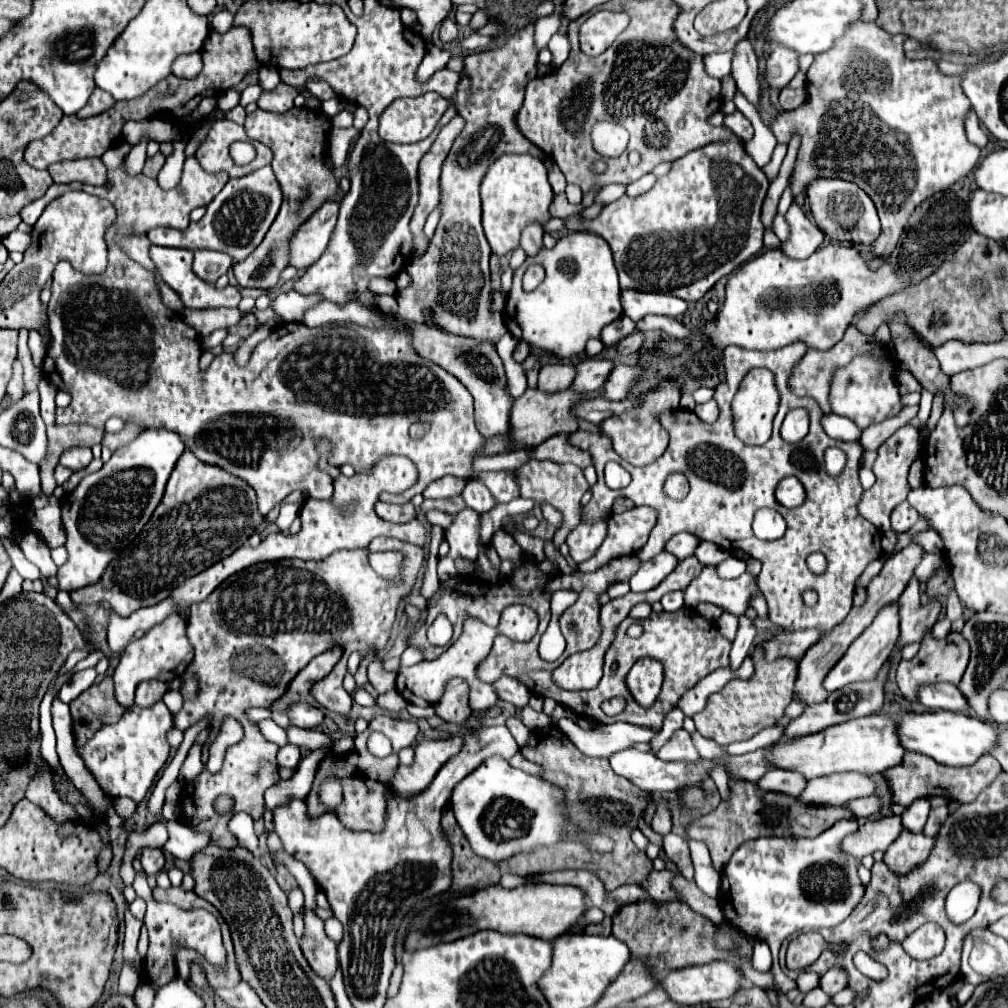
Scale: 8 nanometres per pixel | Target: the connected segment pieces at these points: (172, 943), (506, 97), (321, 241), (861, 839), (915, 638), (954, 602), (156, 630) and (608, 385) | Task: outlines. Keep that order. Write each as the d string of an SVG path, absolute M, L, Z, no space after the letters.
M139 871L135 875L133 881L133 889L135 893L145 899L147 903L147 915L145 915L145 927L149 929L149 953L145 957L145 977L155 985L155 989L159 989L161 985L169 983L175 975L175 949L173 947L191 947L197 953L201 953L207 961L215 963L215 965L223 965L225 963L225 949L221 943L221 929L217 919L205 911L205 909L191 909L191 911L183 911L171 903L157 903L151 895L151 889L147 885L145 873Z
M527 25L525 29L517 31L503 47L493 47L489 51L471 53L463 61L461 79L455 91L455 97L451 97L447 103L449 107L455 107L455 111L465 119L465 127L455 139L443 169L439 177L439 189L441 189L441 217L435 229L433 243L423 253L423 257L413 259L409 263L409 273L413 277L413 285L405 291L397 291L397 315L405 321L423 323L423 307L433 309L433 319L445 327L447 331L455 335L465 335L477 341L491 341L497 343L505 333L507 327L503 323L503 317L499 313L491 311L491 283L489 283L489 243L483 235L481 227L481 199L479 199L479 185L483 181L483 173L491 167L491 161L495 157L501 157L503 153L529 153L535 157L541 157L543 151L537 145L531 145L531 141L519 131L517 127L517 113L523 103L523 93L527 81L537 77L537 49L533 43L533 25Z
M325 201L299 229L289 237L289 267L305 271L327 249L339 213L337 201Z
M897 815L869 819L867 823L861 823L855 833L843 839L843 851L851 853L851 857L855 859L863 859L865 855L871 855L875 851L885 851L901 831L903 825L901 817Z
M915 579L907 585L903 595L899 597L899 603L901 603L901 635L897 639L895 649L903 649L905 645L919 643L925 631L935 625L942 610L941 603L936 599L921 605L919 585Z
M951 591L949 595L947 595L947 617L951 619L951 621L957 621L959 617L961 617L961 613L963 613L963 605L961 605L961 601L959 601L959 597L957 597L957 593L955 591Z
M171 613L163 623L149 629L141 639L135 639L129 643L129 647L123 651L121 661L113 673L115 697L123 707L133 705L133 695L135 695L135 689L141 681L149 681L149 679L173 681L175 677L179 679L185 673L185 669L189 667L191 657L193 657L193 647L187 639L185 627L187 627L187 623L181 619L181 615Z
M615 363L615 367L611 369L611 377L605 381L603 385L603 397L611 399L611 401L621 401L627 397L631 383L641 375L641 367L639 365L621 365Z

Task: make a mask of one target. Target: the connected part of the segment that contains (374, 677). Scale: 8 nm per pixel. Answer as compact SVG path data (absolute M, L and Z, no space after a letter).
M375 657L371 661L371 665L369 665L369 681L371 681L371 685L375 687L375 691L379 695L385 693L385 691L395 689L395 677L397 677L395 671L385 671L383 669L383 663L381 663L379 657Z

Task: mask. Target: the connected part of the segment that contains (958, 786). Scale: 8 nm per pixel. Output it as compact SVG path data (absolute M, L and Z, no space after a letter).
M907 751L903 761L899 765L887 769L883 775L887 779L893 803L899 803L899 805L907 807L907 805L911 805L911 801L915 801L919 797L937 797L937 795L957 799L959 803L969 803L997 777L999 771L1001 771L1001 765L991 755L983 755L981 761L977 761L975 765L967 765L967 767L959 769L959 767L939 765L931 757Z

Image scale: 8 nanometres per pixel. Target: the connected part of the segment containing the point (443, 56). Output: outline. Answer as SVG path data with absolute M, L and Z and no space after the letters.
M431 47L427 49L425 57L419 65L419 81L427 81L439 69L443 69L447 65L447 61L453 57L453 51L447 51L447 49L437 49L437 47Z

